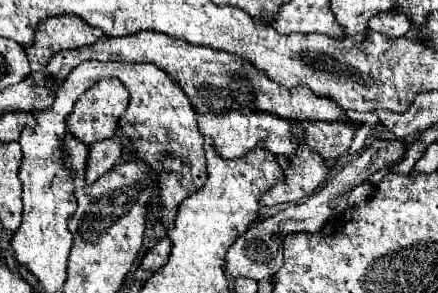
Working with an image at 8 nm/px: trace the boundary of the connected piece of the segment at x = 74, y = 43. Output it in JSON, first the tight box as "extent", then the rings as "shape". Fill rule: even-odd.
{"extent":[25,16,105,64],"shape":[[[55,16],[55,20],[43,20],[35,32],[35,44],[25,48],[31,62],[47,64],[53,54],[61,50],[73,50],[91,46],[97,40],[105,38],[99,28],[83,24],[77,16]]]}

